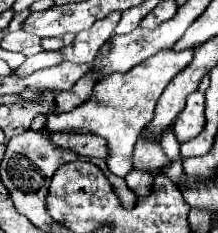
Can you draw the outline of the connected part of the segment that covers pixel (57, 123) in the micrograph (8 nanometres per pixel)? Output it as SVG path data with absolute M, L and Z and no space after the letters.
M173 47L161 49L161 53L155 53L147 61L135 65L127 73L113 73L113 77L107 77L99 81L93 89L93 95L81 103L77 109L69 113L49 115L47 129L53 131L73 131L73 133L97 133L109 143L109 171L125 177L133 169L133 147L141 135L141 131L149 125L153 119L155 105L169 85L169 81L193 61L195 49L183 49L175 51Z

